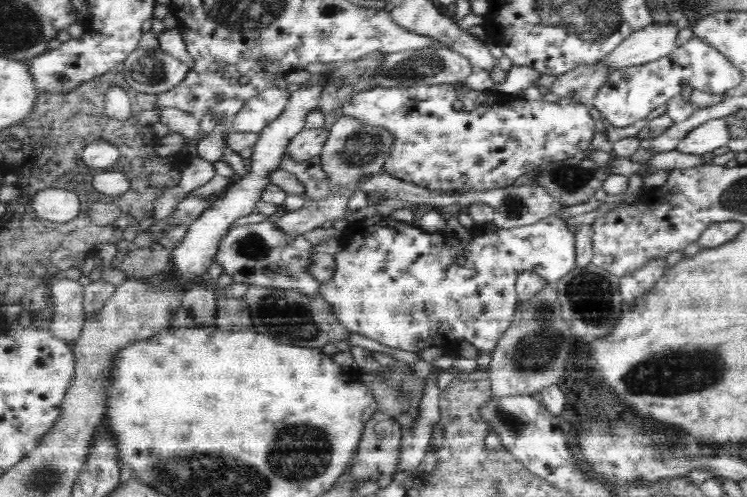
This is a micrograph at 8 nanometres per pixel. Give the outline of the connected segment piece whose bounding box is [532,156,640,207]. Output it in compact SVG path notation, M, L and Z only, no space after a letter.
M580 156L568 158L568 160L546 162L537 167L536 176L532 185L544 188L549 196L552 196L562 207L570 207L586 203L595 196L597 189L602 187L608 174L629 176L640 168L638 163L630 158L616 157L608 162L608 168L598 166L594 161L588 161Z

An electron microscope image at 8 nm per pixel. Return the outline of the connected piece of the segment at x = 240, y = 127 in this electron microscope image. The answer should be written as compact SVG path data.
M276 86L266 88L266 90L259 92L258 96L253 96L247 100L246 106L242 107L242 110L235 115L233 119L234 132L259 132L273 120L276 120L286 108L291 92L288 89L280 89Z

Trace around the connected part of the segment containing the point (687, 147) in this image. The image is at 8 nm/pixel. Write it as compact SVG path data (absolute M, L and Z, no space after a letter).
M714 119L691 130L679 143L680 152L702 155L707 152L719 152L729 143L728 127L724 119Z

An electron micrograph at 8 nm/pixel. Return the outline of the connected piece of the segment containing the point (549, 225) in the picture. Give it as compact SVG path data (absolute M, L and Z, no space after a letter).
M556 215L546 216L533 224L510 229L495 228L495 226L489 224L473 224L472 227L468 228L468 238L456 238L456 235L454 235L452 236L452 242L446 240L446 236L442 236L442 234L424 234L424 231L399 221L394 221L386 227L377 226L373 224L373 221L372 219L366 219L365 224L344 227L343 238L340 241L343 249L335 255L337 266L335 273L329 281L321 284L319 294L322 294L322 298L329 302L337 320L352 333L376 340L376 342L392 348L408 350L408 352L418 353L422 350L428 350L432 346L439 346L445 352L444 354L460 354L459 347L463 342L466 342L472 345L476 352L490 354L497 347L498 341L502 339L502 336L505 336L514 324L514 315L518 309L515 282L523 272L536 274L551 283L563 279L566 274L577 268L575 264L577 242L574 235L567 228L566 221Z

